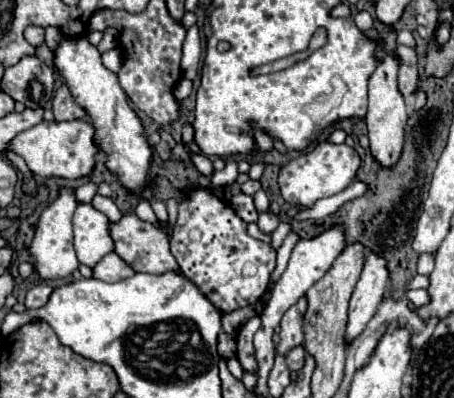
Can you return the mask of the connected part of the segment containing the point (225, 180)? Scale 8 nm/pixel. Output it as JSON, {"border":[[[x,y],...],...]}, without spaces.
{"border":[[[230,159],[222,171],[218,171],[218,173],[212,175],[212,179],[210,179],[210,189],[216,189],[216,187],[220,186],[229,186],[237,180],[238,175],[239,172],[238,169],[236,169],[236,161]]]}

